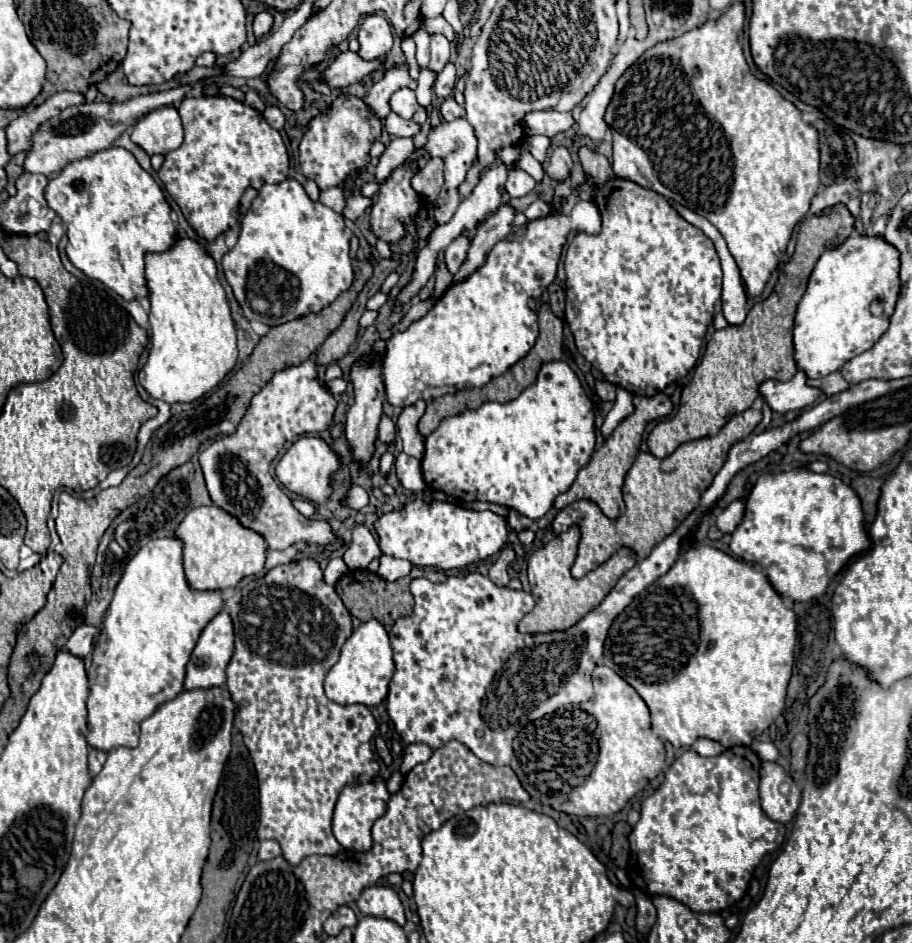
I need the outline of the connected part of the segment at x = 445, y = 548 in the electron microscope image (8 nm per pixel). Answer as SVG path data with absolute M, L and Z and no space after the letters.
M415 499L403 509L389 511L375 523L379 547L385 555L407 559L417 567L435 567L441 571L465 567L473 561L487 559L507 543L507 519L493 511L463 509L445 501Z

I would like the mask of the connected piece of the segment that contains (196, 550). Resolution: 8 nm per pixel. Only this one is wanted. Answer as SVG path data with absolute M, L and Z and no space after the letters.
M217 505L195 507L187 513L175 531L175 537L183 541L183 565L187 581L197 591L213 591L235 587L243 577L255 575L265 565L267 545L257 531L241 527L233 515L221 511Z

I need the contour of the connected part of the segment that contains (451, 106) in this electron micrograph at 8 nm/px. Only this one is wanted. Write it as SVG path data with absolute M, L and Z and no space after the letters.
M449 97L449 99L445 99L443 105L441 105L441 115L443 115L445 121L453 121L453 119L463 117L463 115L465 115L465 109L463 109L453 97Z

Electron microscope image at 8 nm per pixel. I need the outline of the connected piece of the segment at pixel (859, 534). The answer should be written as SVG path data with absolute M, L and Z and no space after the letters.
M797 467L775 475L767 473L757 479L745 501L743 521L733 531L729 547L737 557L759 565L779 595L791 597L793 601L811 601L821 597L831 577L837 575L853 557L865 553L869 543L871 541L863 525L861 499L855 489L829 473L813 473L807 467Z

